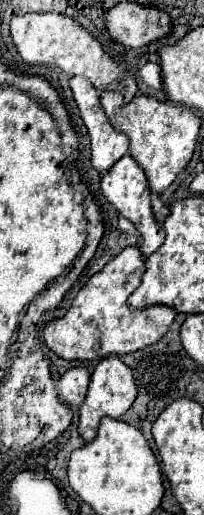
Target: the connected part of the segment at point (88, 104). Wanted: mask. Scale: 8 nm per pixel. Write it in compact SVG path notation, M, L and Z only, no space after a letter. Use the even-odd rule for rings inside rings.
M70 78L70 90L92 140L92 168L106 174L128 152L128 138L112 128L100 106L100 92L88 82L88 78Z

